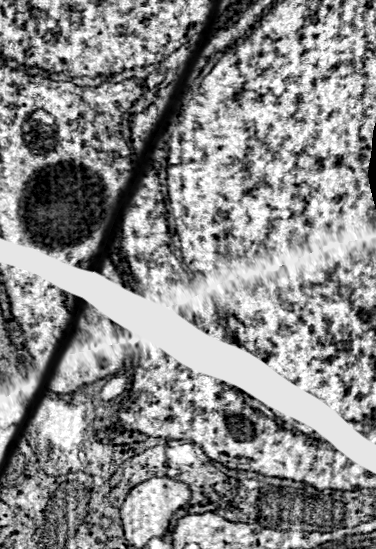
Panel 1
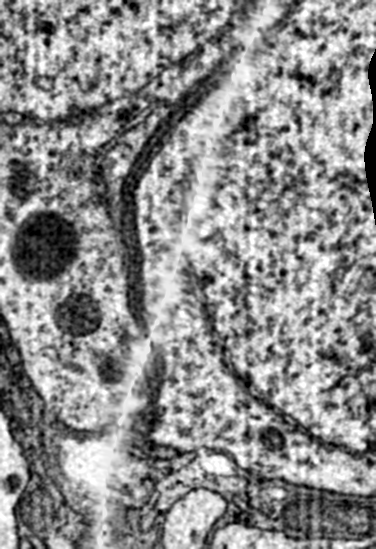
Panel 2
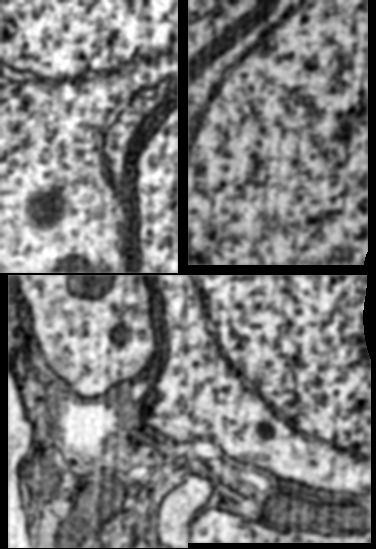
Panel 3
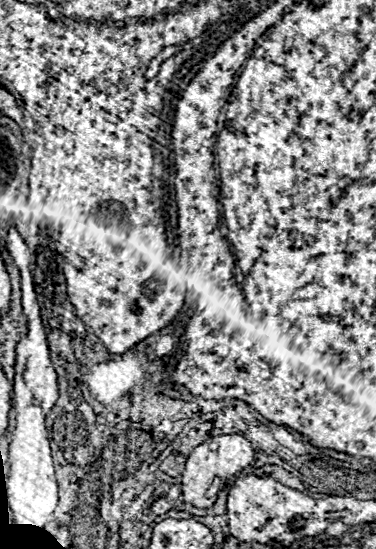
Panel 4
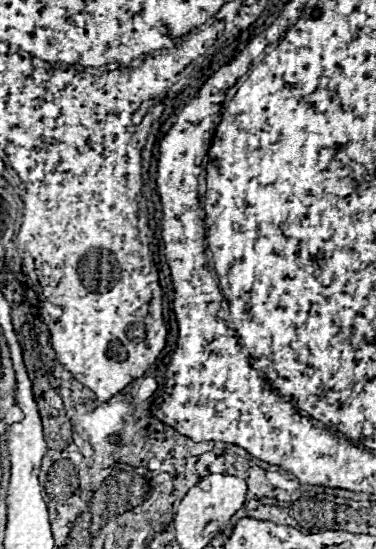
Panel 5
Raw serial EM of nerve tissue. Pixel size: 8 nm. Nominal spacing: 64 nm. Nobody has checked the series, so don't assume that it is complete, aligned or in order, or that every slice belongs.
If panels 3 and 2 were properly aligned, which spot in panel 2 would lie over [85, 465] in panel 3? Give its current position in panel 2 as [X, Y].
[86, 499]

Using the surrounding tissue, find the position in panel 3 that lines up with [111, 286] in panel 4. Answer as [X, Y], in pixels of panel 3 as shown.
[81, 332]

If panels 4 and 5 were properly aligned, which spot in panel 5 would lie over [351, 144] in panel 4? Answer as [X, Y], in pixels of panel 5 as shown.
[338, 182]

